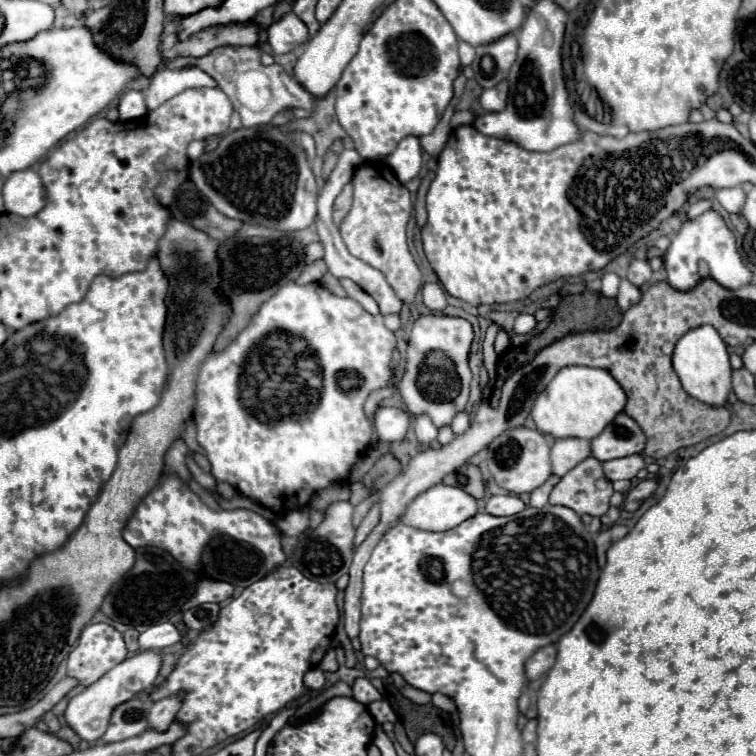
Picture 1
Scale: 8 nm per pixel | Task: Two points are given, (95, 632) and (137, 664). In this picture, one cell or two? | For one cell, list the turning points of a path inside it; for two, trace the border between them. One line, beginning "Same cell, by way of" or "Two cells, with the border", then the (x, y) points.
Two cells, with the border (82, 688), (96, 683), (100, 677), (103, 677), (110, 669), (119, 665), (130, 655)

